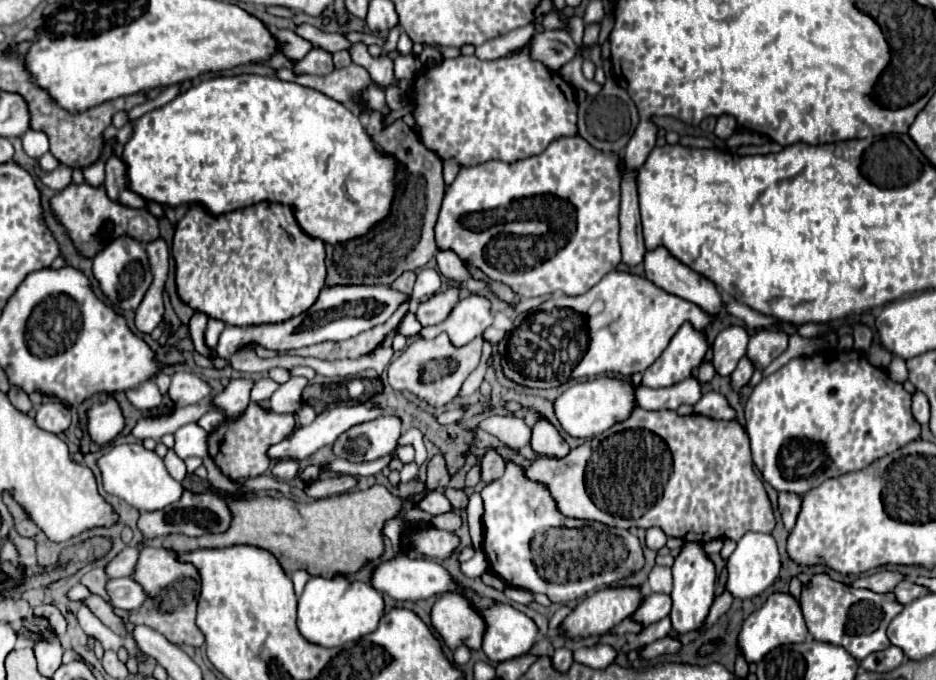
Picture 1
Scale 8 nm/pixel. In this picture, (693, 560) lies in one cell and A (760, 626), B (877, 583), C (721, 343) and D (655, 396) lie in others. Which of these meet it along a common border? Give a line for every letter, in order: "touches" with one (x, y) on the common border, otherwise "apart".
A: apart
B: apart
C: apart
D: apart

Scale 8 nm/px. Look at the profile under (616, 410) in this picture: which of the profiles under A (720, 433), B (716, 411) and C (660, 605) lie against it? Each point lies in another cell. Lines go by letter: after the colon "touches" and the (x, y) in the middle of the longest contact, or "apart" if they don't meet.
A: touches (612, 426)
B: apart
C: apart

